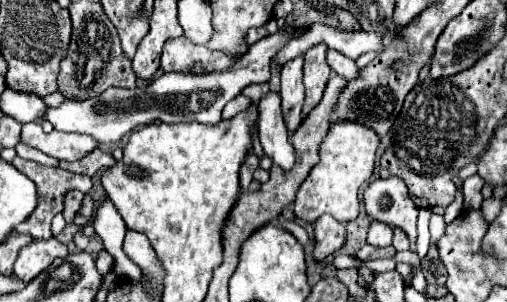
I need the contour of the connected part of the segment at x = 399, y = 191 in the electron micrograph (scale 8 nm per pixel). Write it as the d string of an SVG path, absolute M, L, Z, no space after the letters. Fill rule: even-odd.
M398 176L378 178L364 190L364 210L370 220L402 228L408 236L410 250L416 250L416 216L418 208L412 204L406 184Z

